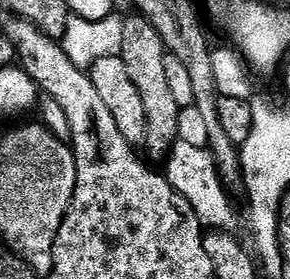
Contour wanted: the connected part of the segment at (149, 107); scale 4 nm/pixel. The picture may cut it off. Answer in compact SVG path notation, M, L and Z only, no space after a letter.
M133 16L124 18L122 28L122 48L119 52L122 64L126 64L126 73L130 76L131 83L138 90L142 98L142 108L145 109L146 136L143 145L148 146L148 154L152 158L167 159L172 151L172 146L178 141L178 116L181 107L174 100L173 93L166 80L166 51L160 37L146 19Z

